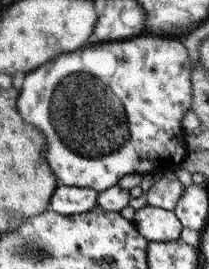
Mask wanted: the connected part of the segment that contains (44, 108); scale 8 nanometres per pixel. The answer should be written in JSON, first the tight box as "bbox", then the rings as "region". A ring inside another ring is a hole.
{"bbox":[17,34,192,191],"region":[[[137,34],[137,38],[129,38],[123,41],[109,41],[95,44],[88,44],[77,50],[58,54],[55,58],[39,65],[28,72],[21,82],[21,94],[17,98],[17,110],[23,120],[33,124],[39,132],[43,132],[46,140],[46,151],[44,157],[49,170],[53,173],[57,184],[92,188],[95,191],[102,191],[117,184],[117,180],[125,174],[142,174],[149,171],[169,173],[177,167],[182,166],[182,162],[188,153],[185,146],[185,133],[181,129],[181,119],[190,108],[192,99],[190,85],[190,66],[187,50],[179,39],[170,39],[149,34]]]}

